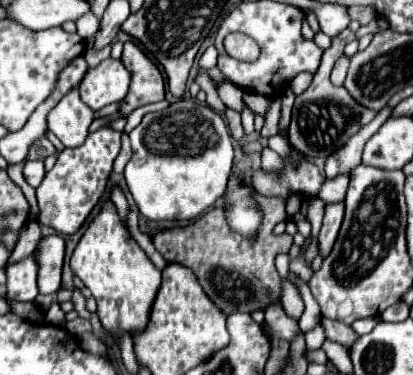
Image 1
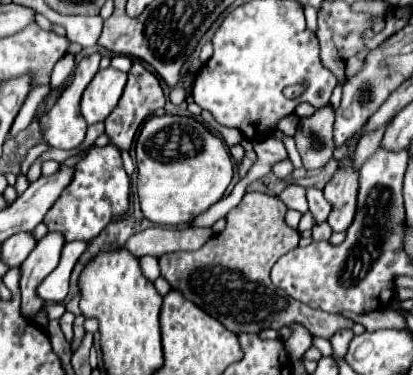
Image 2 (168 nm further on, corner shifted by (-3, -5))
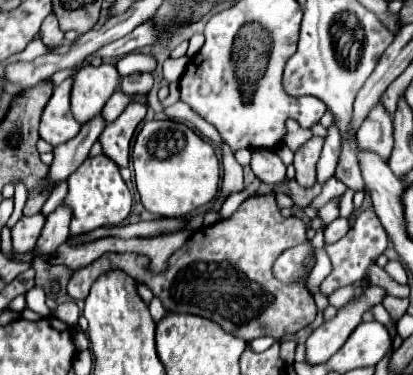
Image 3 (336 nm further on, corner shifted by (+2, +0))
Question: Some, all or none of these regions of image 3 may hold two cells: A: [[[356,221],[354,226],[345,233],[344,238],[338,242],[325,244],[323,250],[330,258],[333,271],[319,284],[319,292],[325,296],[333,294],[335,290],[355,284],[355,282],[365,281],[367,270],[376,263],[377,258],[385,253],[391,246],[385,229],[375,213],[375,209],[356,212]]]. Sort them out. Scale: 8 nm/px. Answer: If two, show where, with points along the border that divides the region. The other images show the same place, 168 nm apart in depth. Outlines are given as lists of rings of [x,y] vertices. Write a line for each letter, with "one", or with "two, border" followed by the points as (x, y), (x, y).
A: one

